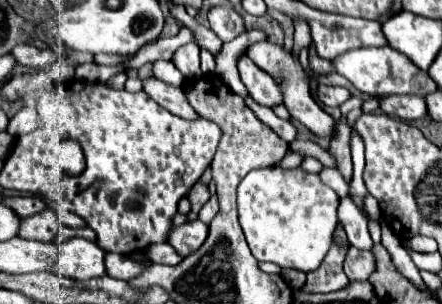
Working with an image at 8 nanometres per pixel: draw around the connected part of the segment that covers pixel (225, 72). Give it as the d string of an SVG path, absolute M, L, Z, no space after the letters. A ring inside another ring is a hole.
M253 29L253 31L247 33L247 37L243 37L243 35L235 37L233 41L225 43L223 49L221 49L221 55L215 57L215 61L217 61L217 75L223 79L223 83L225 83L229 89L233 89L233 91L235 91L237 95L241 95L241 97L249 97L249 91L247 91L247 87L243 85L243 81L241 81L241 77L239 77L237 57L239 57L241 53L245 53L247 41L257 41L257 39L267 39L265 31Z

